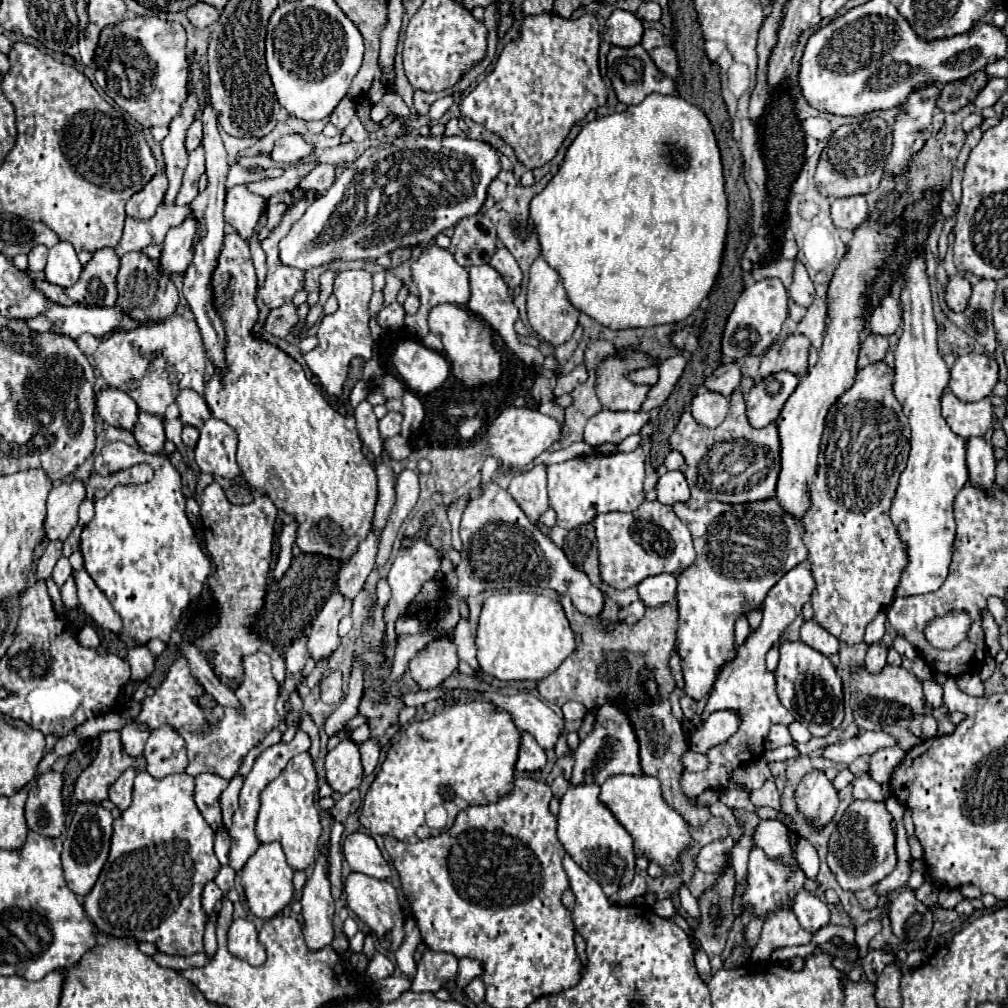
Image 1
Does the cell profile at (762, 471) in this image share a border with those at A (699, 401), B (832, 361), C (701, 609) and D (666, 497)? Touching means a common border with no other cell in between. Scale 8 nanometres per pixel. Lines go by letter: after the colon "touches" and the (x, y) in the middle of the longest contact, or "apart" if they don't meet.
A: touches (710, 427)
B: touches (779, 458)
C: touches (727, 503)
D: touches (688, 486)

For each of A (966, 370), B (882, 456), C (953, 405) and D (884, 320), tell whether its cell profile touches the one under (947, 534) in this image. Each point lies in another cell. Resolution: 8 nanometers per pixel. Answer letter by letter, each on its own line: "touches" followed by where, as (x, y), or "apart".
A: touches (949, 378)
B: touches (898, 481)
C: touches (945, 419)
D: touches (900, 315)

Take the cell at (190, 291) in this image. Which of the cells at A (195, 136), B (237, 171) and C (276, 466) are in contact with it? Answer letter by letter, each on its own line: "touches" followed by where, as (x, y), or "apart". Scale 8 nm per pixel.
A: touches (202, 129)
B: touches (225, 175)
C: touches (216, 311)

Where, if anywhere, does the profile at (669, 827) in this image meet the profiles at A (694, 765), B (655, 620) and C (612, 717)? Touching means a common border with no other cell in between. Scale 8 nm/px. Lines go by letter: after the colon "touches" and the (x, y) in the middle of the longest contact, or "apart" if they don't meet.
A: apart
B: touches (663, 798)
C: touches (621, 773)

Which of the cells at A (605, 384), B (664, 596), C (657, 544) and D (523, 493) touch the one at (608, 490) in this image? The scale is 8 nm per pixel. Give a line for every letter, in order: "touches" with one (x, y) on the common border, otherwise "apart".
A: apart
B: apart
C: touches (619, 511)
D: touches (546, 485)

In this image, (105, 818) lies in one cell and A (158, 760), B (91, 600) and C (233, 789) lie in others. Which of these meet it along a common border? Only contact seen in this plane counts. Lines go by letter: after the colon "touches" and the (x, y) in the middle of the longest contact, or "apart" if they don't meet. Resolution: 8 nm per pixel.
A: apart
B: apart
C: apart

